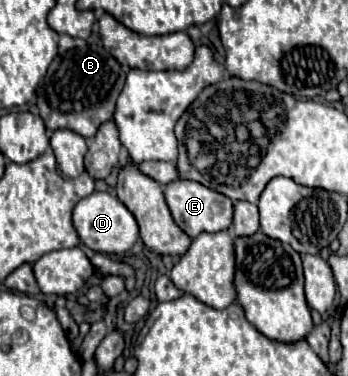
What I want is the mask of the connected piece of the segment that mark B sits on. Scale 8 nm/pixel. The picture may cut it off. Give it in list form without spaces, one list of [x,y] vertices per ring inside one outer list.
[[[93,32],[87,40],[71,38],[71,36],[63,34],[59,38],[59,54],[53,58],[43,82],[35,90],[37,108],[39,108],[39,114],[41,114],[43,122],[45,122],[45,128],[49,128],[49,130],[65,128],[65,130],[73,130],[73,132],[81,134],[83,138],[93,138],[97,128],[103,122],[107,122],[109,118],[113,118],[115,102],[117,102],[117,96],[121,94],[121,88],[123,88],[123,82],[125,82],[125,74],[127,74],[125,68],[103,48],[97,32]]]

